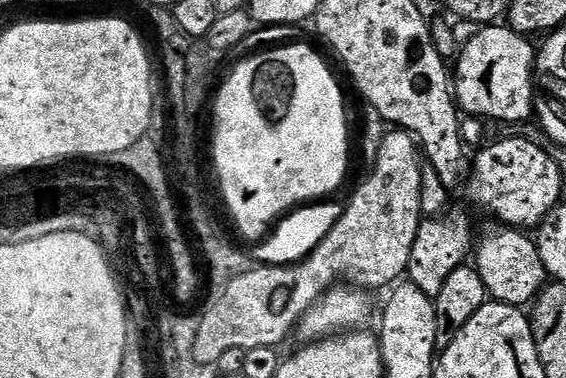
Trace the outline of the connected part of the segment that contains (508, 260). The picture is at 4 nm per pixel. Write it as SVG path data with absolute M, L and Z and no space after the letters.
M503 224L492 225L496 226L486 227L484 235L481 238L479 235L474 246L474 265L478 276L482 276L482 284L486 284L491 301L507 306L531 307L550 278L543 267L537 243L531 237L528 239L523 229Z

